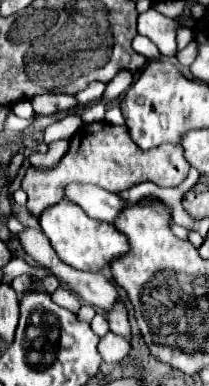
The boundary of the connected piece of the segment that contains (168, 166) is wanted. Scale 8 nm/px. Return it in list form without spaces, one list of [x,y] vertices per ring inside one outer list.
[[[106,121],[84,123],[70,139],[70,149],[60,159],[60,163],[48,171],[38,171],[30,167],[22,179],[22,189],[28,193],[26,207],[40,215],[44,209],[60,203],[64,199],[64,187],[68,183],[90,183],[106,191],[126,191],[138,183],[152,181],[158,187],[176,187],[180,185],[190,171],[180,145],[160,145],[148,151],[136,147],[126,127],[114,127]]]

